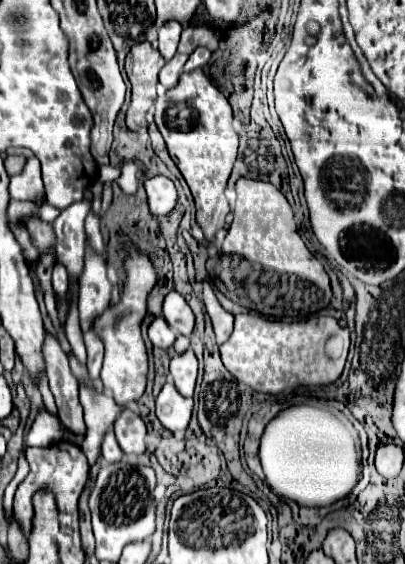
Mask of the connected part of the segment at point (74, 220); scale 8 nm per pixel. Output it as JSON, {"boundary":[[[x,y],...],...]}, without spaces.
{"boundary":[[[90,199],[74,203],[66,207],[66,211],[60,211],[52,223],[56,235],[56,259],[68,269],[68,275],[74,277],[78,277],[84,267],[84,219],[90,213],[90,205]]]}

